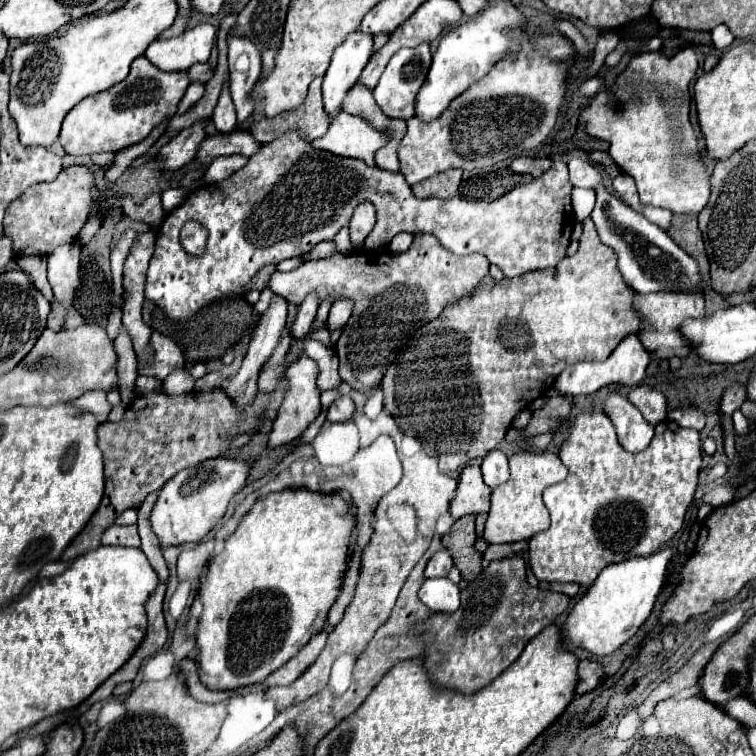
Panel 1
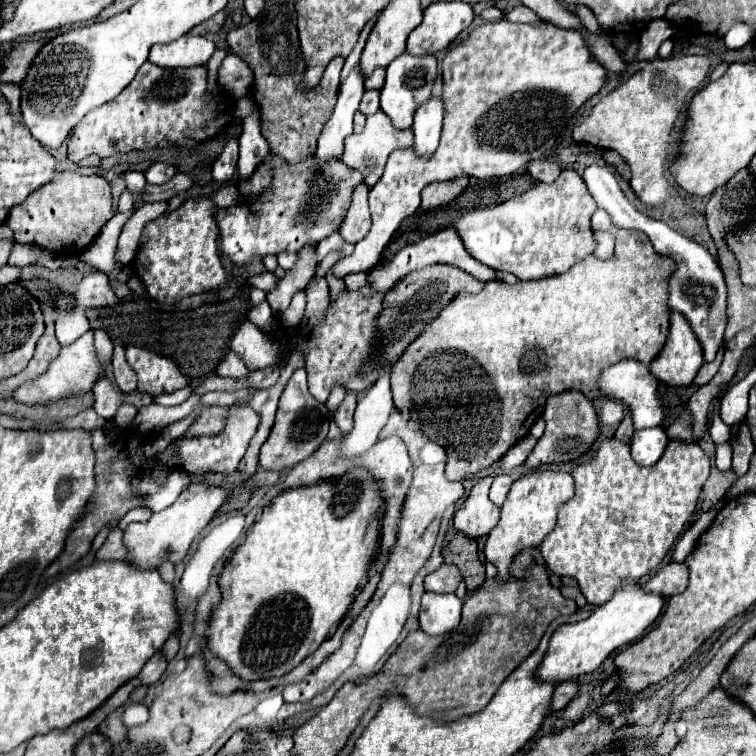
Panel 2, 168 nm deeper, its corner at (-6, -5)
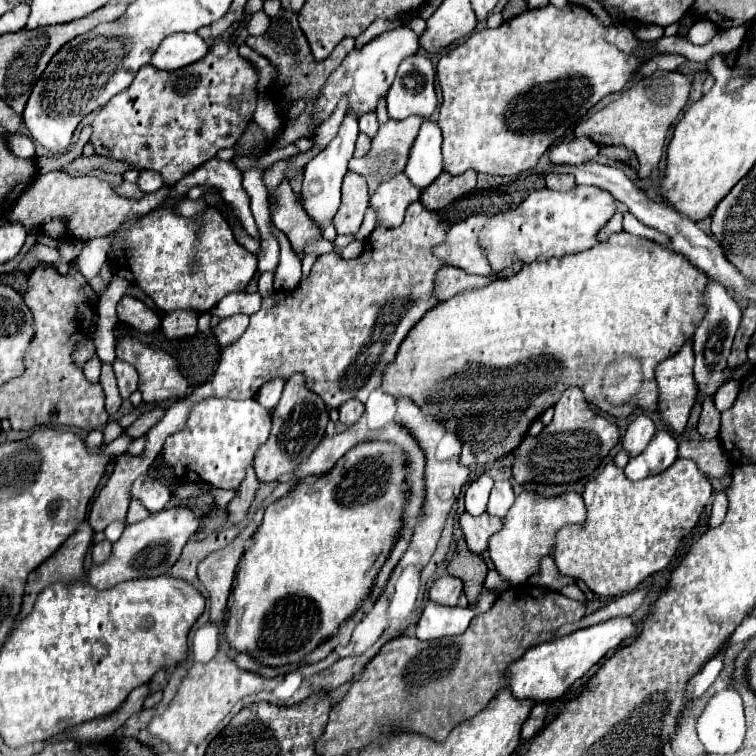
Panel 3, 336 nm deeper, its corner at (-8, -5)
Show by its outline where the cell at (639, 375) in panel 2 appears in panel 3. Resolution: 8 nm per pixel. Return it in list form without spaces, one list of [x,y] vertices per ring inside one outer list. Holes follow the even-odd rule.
[[[642,414],[628,426],[624,442],[622,442],[622,448],[628,452],[630,458],[634,458],[648,446],[648,442],[652,440],[654,434],[656,434],[654,422],[648,416]]]

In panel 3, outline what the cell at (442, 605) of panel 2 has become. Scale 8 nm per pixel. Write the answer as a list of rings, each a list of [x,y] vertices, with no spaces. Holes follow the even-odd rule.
[[[484,592],[476,605],[471,608],[460,608],[460,606],[452,608],[452,606],[428,602],[422,610],[414,634],[420,640],[438,640],[444,636],[456,636],[468,628],[474,616],[489,610],[495,601],[494,594]]]

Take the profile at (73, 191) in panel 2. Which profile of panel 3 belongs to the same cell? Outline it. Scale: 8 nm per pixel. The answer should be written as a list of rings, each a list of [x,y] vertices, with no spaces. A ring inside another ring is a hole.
[[[56,170],[56,172],[48,172],[48,174],[38,174],[6,216],[8,216],[8,220],[22,222],[26,226],[26,230],[40,228],[42,224],[46,224],[48,220],[52,220],[56,216],[66,216],[68,234],[72,238],[92,240],[98,236],[112,234],[120,224],[124,224],[130,218],[148,214],[150,210],[154,210],[162,202],[166,202],[168,196],[170,196],[170,186],[164,186],[152,194],[146,194],[140,200],[122,198],[122,196],[116,196],[116,192],[112,192],[108,182],[104,182],[96,176],[72,178],[72,176]]]

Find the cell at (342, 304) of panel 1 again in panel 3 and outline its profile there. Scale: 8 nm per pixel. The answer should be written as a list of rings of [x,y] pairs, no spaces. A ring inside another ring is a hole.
[[[472,214],[466,220],[456,222],[448,234],[448,240],[442,246],[434,248],[436,256],[446,260],[450,266],[462,268],[466,272],[490,274],[492,268],[478,242],[478,234],[486,226],[486,222],[486,214]]]

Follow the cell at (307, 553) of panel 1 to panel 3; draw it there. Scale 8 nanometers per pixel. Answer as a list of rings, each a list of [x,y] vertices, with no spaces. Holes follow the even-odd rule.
[[[360,442],[356,444],[350,452],[346,452],[336,466],[322,474],[314,484],[304,484],[300,482],[294,490],[290,490],[288,496],[276,500],[274,504],[270,504],[264,512],[264,520],[260,524],[260,528],[256,530],[256,534],[250,540],[250,546],[246,548],[240,566],[238,566],[238,574],[236,574],[236,582],[234,582],[234,602],[228,608],[230,618],[226,624],[226,638],[230,642],[230,646],[236,652],[248,652],[250,656],[254,656],[258,662],[268,664],[268,666],[282,666],[288,662],[300,662],[304,656],[308,656],[318,644],[322,644],[324,640],[328,640],[332,634],[336,634],[338,626],[350,618],[358,608],[360,602],[368,596],[376,574],[380,572],[382,564],[384,564],[384,556],[382,550],[390,550],[394,548],[398,536],[400,536],[400,528],[402,528],[402,512],[404,512],[404,504],[408,500],[408,486],[406,486],[406,474],[408,474],[408,464],[406,464],[406,456],[400,448],[396,448],[396,444],[390,442]]]

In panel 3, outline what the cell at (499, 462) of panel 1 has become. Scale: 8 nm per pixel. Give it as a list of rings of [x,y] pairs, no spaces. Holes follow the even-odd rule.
[[[508,480],[494,482],[494,488],[490,492],[490,502],[488,502],[488,514],[496,518],[504,518],[514,504],[514,490]]]

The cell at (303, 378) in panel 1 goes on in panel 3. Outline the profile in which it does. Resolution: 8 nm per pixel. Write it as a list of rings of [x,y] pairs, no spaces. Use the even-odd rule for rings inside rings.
[[[296,374],[286,380],[284,392],[276,408],[272,410],[272,432],[270,438],[256,450],[254,472],[260,482],[276,482],[288,478],[298,464],[308,460],[312,450],[324,438],[324,428],[328,424],[328,410],[320,396],[310,392],[304,384],[304,376]]]

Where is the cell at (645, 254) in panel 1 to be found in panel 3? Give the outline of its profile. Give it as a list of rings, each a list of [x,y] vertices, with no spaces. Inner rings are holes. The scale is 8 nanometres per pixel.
[[[712,278],[708,282],[708,290],[704,294],[704,302],[708,306],[708,312],[706,312],[702,324],[698,326],[696,334],[694,334],[694,356],[696,356],[694,380],[696,380],[696,386],[698,386],[698,400],[700,402],[702,402],[704,396],[714,398],[716,392],[720,390],[720,386],[726,382],[722,372],[728,368],[726,360],[728,360],[728,354],[730,354],[730,348],[732,348],[732,340],[734,340],[734,334],[736,334],[740,318],[742,318],[742,310],[736,304],[736,300],[726,292],[726,288],[722,288]]]

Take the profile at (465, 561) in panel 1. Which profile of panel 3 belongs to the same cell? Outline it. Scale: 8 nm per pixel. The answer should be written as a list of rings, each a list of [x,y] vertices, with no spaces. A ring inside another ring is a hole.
[[[460,538],[456,554],[448,564],[448,574],[456,576],[464,582],[464,594],[470,604],[474,604],[478,600],[478,596],[484,588],[486,572],[488,572],[486,562],[478,554],[470,552],[466,546],[466,540]]]

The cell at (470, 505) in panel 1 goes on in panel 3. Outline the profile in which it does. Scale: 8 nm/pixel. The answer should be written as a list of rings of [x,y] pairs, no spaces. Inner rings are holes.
[[[464,512],[460,516],[460,528],[468,542],[468,548],[474,554],[482,554],[488,548],[490,536],[502,528],[502,520],[488,516],[488,512],[484,512],[482,516],[470,516],[468,512]]]

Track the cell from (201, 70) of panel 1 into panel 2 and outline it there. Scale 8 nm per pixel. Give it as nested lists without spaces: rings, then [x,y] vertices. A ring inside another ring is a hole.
[[[228,54],[218,70],[218,84],[234,98],[240,98],[252,88],[252,70],[244,60],[238,60],[238,56]]]

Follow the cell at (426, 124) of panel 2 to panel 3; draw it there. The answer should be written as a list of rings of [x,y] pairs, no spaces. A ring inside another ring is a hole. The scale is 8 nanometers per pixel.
[[[426,120],[420,128],[416,144],[412,146],[410,160],[404,170],[404,174],[416,188],[420,190],[428,188],[444,170],[440,146],[442,146],[440,126],[432,120]]]

